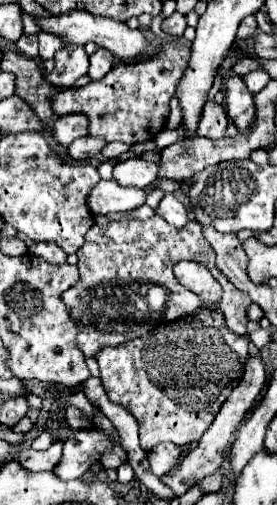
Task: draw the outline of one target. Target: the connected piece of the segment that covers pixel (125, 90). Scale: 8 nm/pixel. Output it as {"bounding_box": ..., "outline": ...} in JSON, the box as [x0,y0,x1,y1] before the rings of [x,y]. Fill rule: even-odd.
{"bounding_box":[54,43,190,145],"outline":[[[164,43],[154,59],[140,63],[120,63],[104,79],[90,81],[78,89],[64,89],[54,97],[54,113],[84,113],[90,117],[90,135],[126,145],[150,141],[164,127],[170,113],[170,99],[188,69],[190,47]]]}

